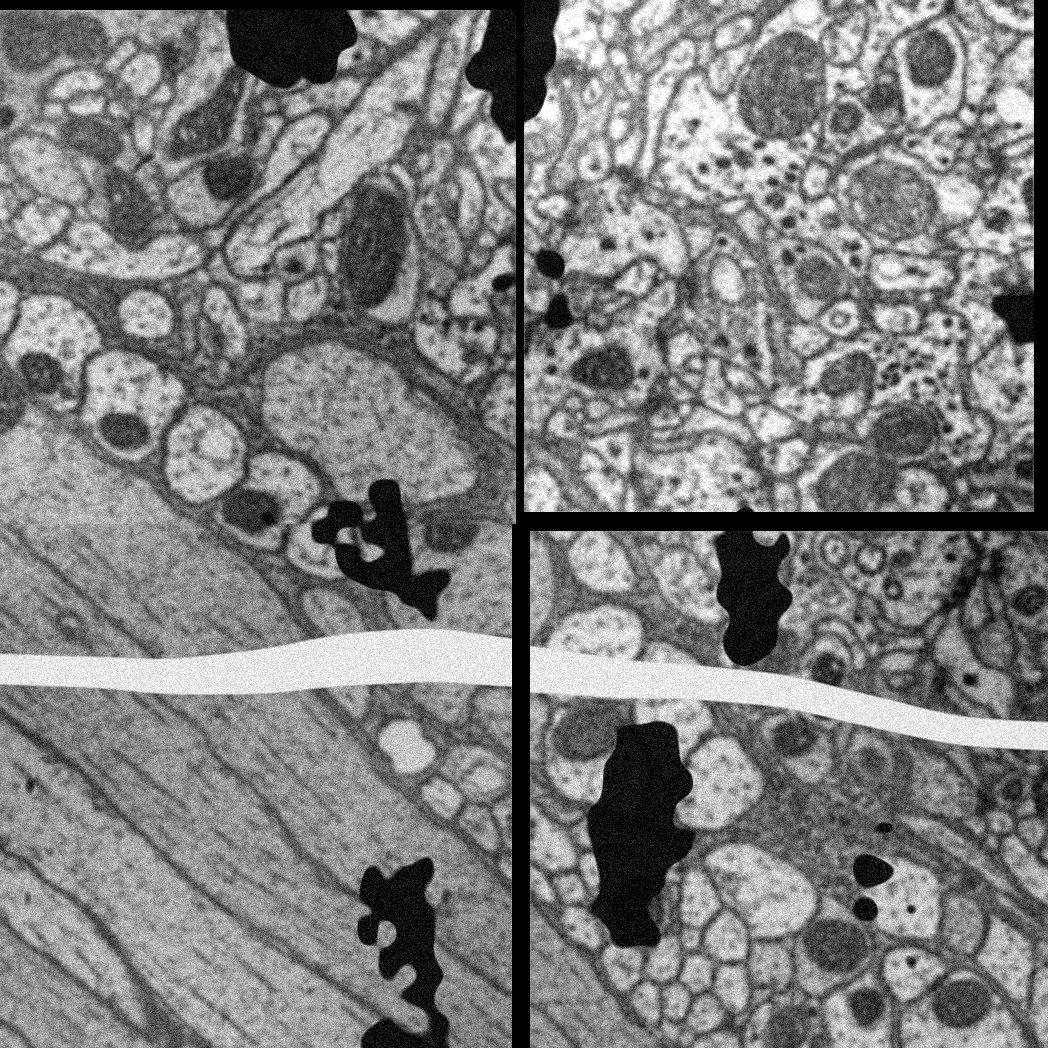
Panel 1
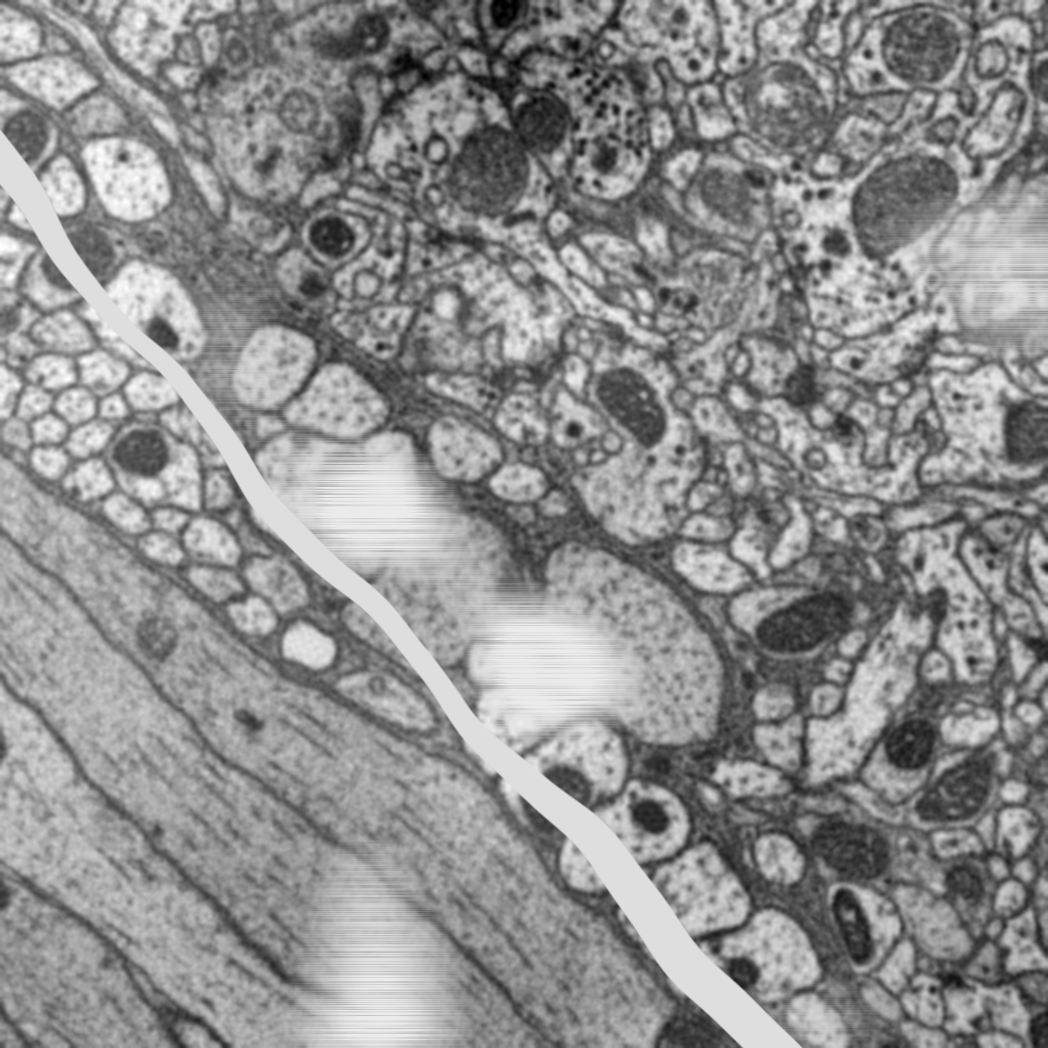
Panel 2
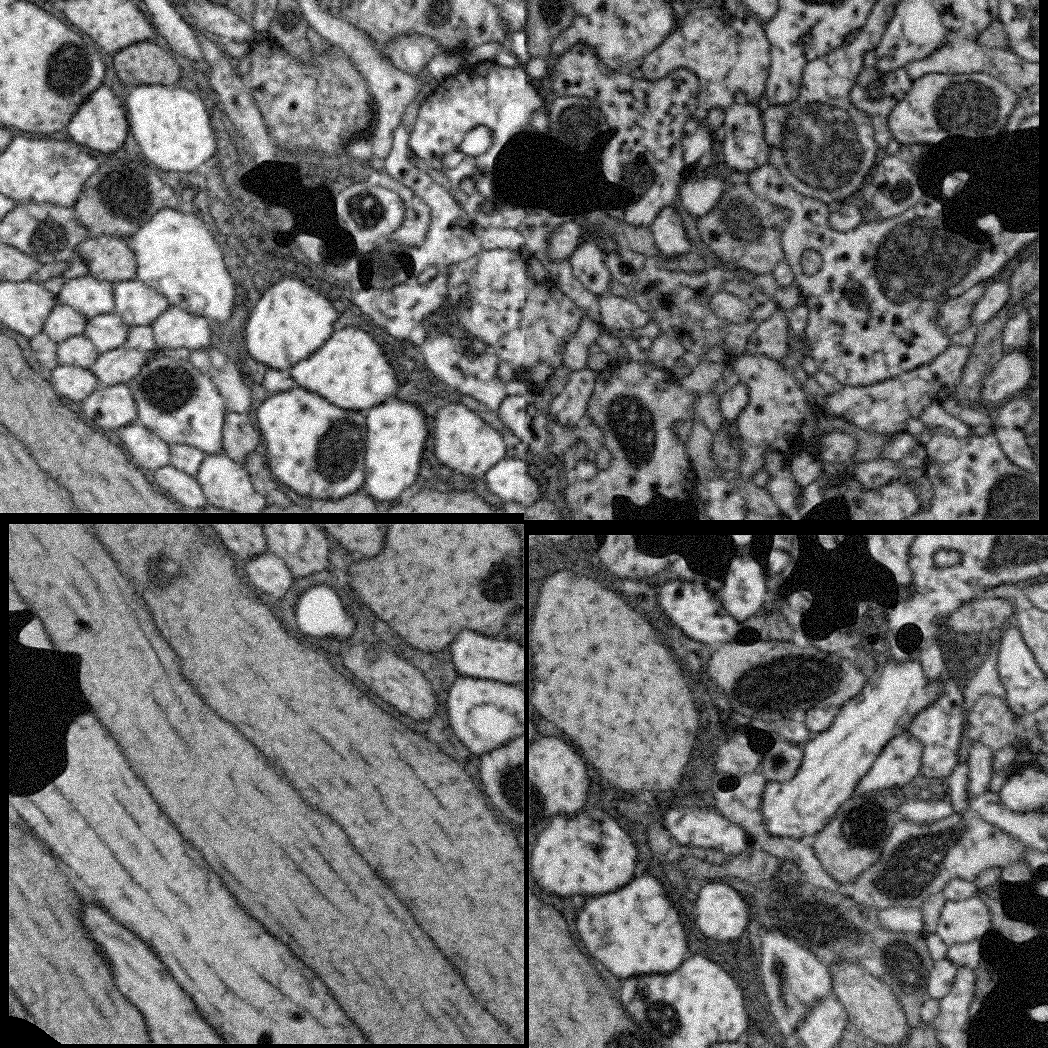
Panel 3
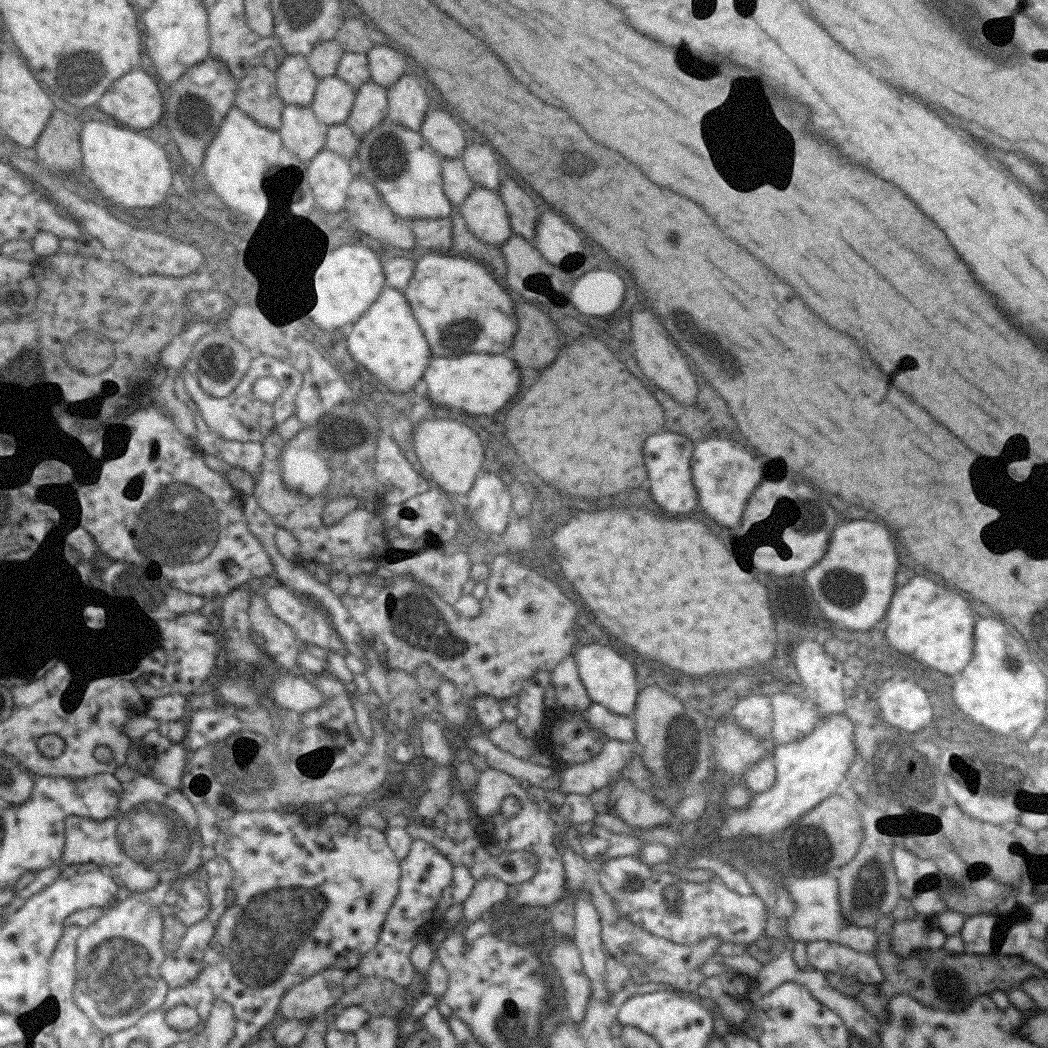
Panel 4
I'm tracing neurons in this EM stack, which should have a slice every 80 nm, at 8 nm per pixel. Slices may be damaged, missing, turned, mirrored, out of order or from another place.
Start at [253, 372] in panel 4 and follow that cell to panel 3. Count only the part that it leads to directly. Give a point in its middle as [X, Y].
[417, 218]

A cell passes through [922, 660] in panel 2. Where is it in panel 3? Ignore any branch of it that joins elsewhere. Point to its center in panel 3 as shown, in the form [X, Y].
[897, 761]

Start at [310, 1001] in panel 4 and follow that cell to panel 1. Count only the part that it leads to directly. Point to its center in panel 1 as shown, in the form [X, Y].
[722, 70]

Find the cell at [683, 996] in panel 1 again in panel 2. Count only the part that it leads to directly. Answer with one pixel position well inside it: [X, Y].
[48, 429]

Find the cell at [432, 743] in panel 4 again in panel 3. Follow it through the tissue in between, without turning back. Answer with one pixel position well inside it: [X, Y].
[881, 553]

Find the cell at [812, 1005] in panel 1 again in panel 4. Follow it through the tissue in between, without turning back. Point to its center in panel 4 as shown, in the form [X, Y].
[231, 40]

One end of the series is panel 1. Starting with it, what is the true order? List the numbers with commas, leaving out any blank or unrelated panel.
1, 3, 2, 4

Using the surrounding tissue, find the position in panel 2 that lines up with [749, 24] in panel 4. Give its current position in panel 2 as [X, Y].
[50, 832]

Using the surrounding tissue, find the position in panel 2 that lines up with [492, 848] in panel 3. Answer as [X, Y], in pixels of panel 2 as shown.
[519, 865]

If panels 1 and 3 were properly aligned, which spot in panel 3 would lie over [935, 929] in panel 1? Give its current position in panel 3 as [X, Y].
[144, 97]

